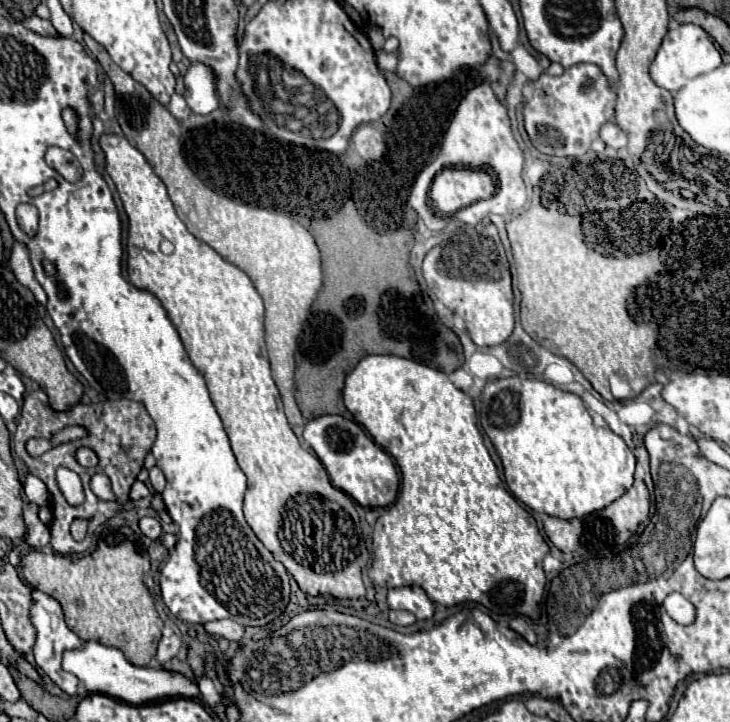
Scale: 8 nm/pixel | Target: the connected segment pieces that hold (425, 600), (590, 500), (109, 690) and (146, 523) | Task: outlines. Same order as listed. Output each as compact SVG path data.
M397 587L387 593L387 603L391 609L407 609L417 619L433 617L433 603L419 587Z
M507 377L507 379L495 379L495 381L489 381L483 389L483 407L481 407L481 425L485 429L485 433L491 437L499 457L501 457L501 463L503 463L503 473L505 473L505 483L509 487L509 491L521 501L525 503L529 509L537 511L537 513L547 513L547 515L553 515L553 517L559 517L559 519L573 519L573 517L583 517L583 515L589 515L593 511L599 511L607 505L611 505L617 497L621 497L634 482L634 473L636 468L636 458L631 449L625 445L625 441L615 435L611 429L607 427L595 427L593 425L593 419L587 411L587 407L583 405L581 397L575 395L575 393L569 393L569 391L561 391L545 381L539 381L539 379L519 379L519 377Z
M83 641L83 645L79 649L63 651L61 667L63 667L63 671L75 675L79 679L79 685L87 693L109 695L109 697L121 699L121 701L131 703L131 705L145 705L145 703L151 703L153 699L157 701L157 699L163 699L163 697L177 697L177 695L193 697L193 699L201 697L199 687L193 685L181 673L171 673L171 671L165 671L165 669L135 667L123 657L123 653L119 653L119 649L105 647L97 641Z
M145 517L145 519L141 519L141 521L139 521L139 527L141 527L141 531L143 531L149 539L153 539L153 541L157 541L157 539L161 537L161 523L159 523L155 517Z

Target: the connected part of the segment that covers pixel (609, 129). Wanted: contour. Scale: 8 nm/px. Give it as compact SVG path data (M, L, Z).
M607 123L601 129L601 139L605 141L605 145L613 147L613 149L621 149L627 145L627 133L623 133L615 123Z

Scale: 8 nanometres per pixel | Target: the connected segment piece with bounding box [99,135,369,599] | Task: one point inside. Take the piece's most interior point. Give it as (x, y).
(220, 316)

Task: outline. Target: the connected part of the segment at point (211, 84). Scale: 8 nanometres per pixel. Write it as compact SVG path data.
M203 63L189 65L183 77L185 81L185 101L189 109L197 115L209 115L219 109L219 97L215 91L215 73Z

